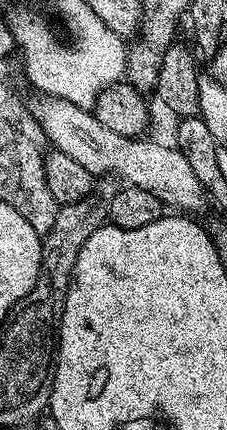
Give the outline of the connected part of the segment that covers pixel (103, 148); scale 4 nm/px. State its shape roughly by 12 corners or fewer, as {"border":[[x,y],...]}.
{"border":[[45,94],[47,141],[95,178],[119,172],[198,214],[208,193],[177,146],[115,134],[90,108]]}

